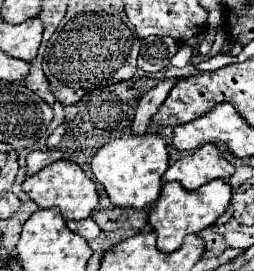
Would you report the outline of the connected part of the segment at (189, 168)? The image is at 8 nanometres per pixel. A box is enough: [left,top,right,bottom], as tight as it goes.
[163,143,233,189]

